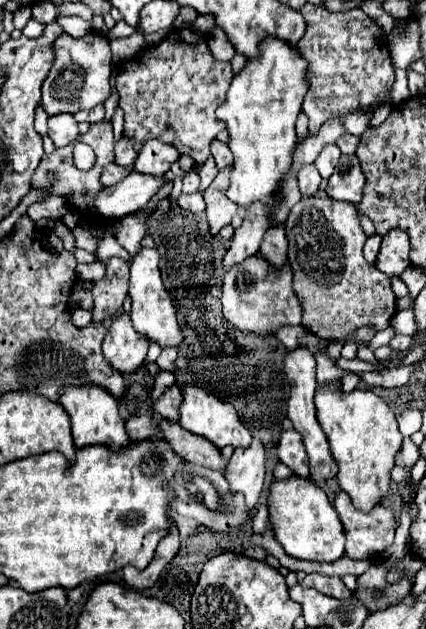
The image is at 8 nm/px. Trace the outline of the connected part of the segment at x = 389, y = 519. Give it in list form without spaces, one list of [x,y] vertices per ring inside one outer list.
[[[339,491],[333,501],[335,511],[339,513],[339,519],[345,529],[345,555],[351,559],[369,559],[381,551],[385,551],[395,537],[397,521],[393,513],[385,507],[375,507],[365,515],[363,511],[357,511],[345,495],[345,491]]]

